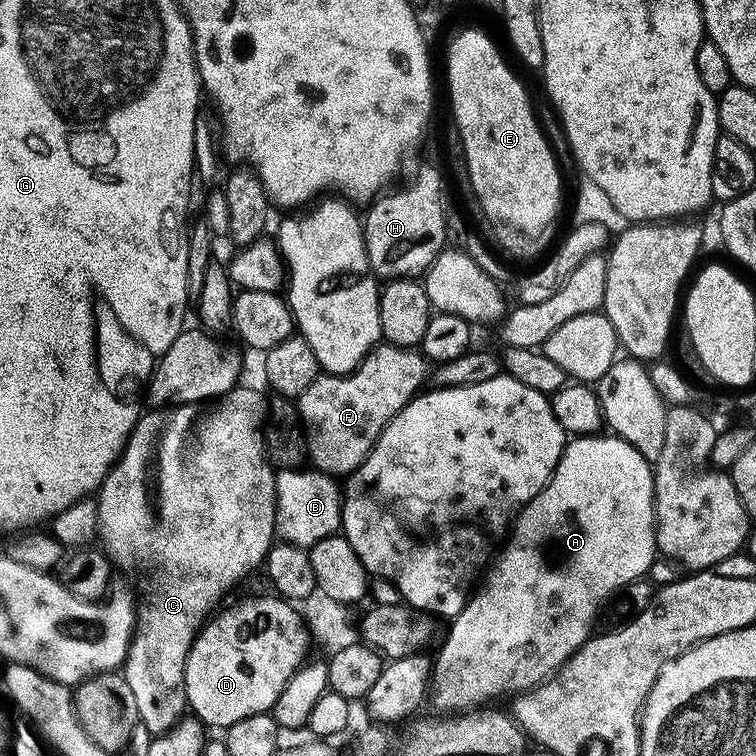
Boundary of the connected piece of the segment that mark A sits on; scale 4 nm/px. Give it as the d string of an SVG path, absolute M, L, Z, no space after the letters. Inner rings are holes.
M597 434L576 438L565 447L564 456L560 459L560 465L557 466L556 475L552 477L552 481L540 493L540 497L533 500L515 521L514 531L507 541L507 544L509 543L508 549L505 550L500 565L496 569L493 567L487 573L486 579L483 581L483 584L485 583L484 589L482 589L482 584L479 591L465 603L459 616L451 621L452 629L448 632L448 641L445 642L440 657L437 658L436 656L434 660L434 694L436 690L436 704L444 711L441 713L464 714L469 710L480 710L491 705L488 704L491 700L500 700L503 696L513 695L512 697L515 697L517 694L532 694L537 691L535 688L542 687L544 683L545 687L567 665L568 661L589 640L593 639L594 633L597 631L597 629L595 630L596 619L599 618L604 603L615 592L620 592L623 588L630 587L635 580L642 579L651 570L652 563L655 562L656 558L658 559L656 547L656 529L658 527L656 518L656 478L653 465L645 453L639 452L637 448L630 446L619 436L615 434L604 435Z

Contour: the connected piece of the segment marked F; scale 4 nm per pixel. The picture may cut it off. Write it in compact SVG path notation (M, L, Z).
M387 342L381 343L367 358L360 367L349 376L329 376L321 374L302 394L298 401L300 416L304 419L303 431L307 437L307 447L310 453L311 463L319 471L333 477L351 477L360 471L368 460L368 455L376 448L380 435L388 429L388 424L397 414L405 408L411 400L421 395L424 384L424 364L426 360L419 351L408 348L395 348Z

